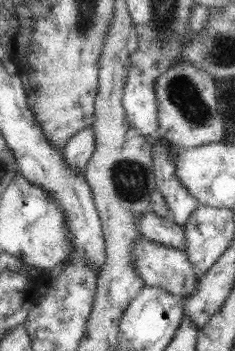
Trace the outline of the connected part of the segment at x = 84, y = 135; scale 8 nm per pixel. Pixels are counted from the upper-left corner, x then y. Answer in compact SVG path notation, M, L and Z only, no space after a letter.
M92 125L73 135L62 149L62 155L64 155L64 161L68 167L84 173L87 162L93 155L95 144Z

